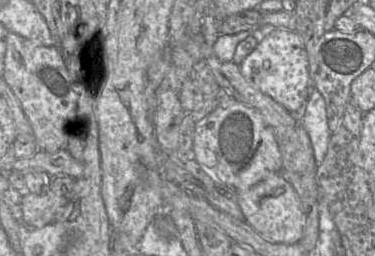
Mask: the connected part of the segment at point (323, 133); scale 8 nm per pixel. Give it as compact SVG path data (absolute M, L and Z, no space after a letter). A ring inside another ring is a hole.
M316 87L309 96L301 125L310 138L318 167L326 156L332 132L328 126L325 100Z

